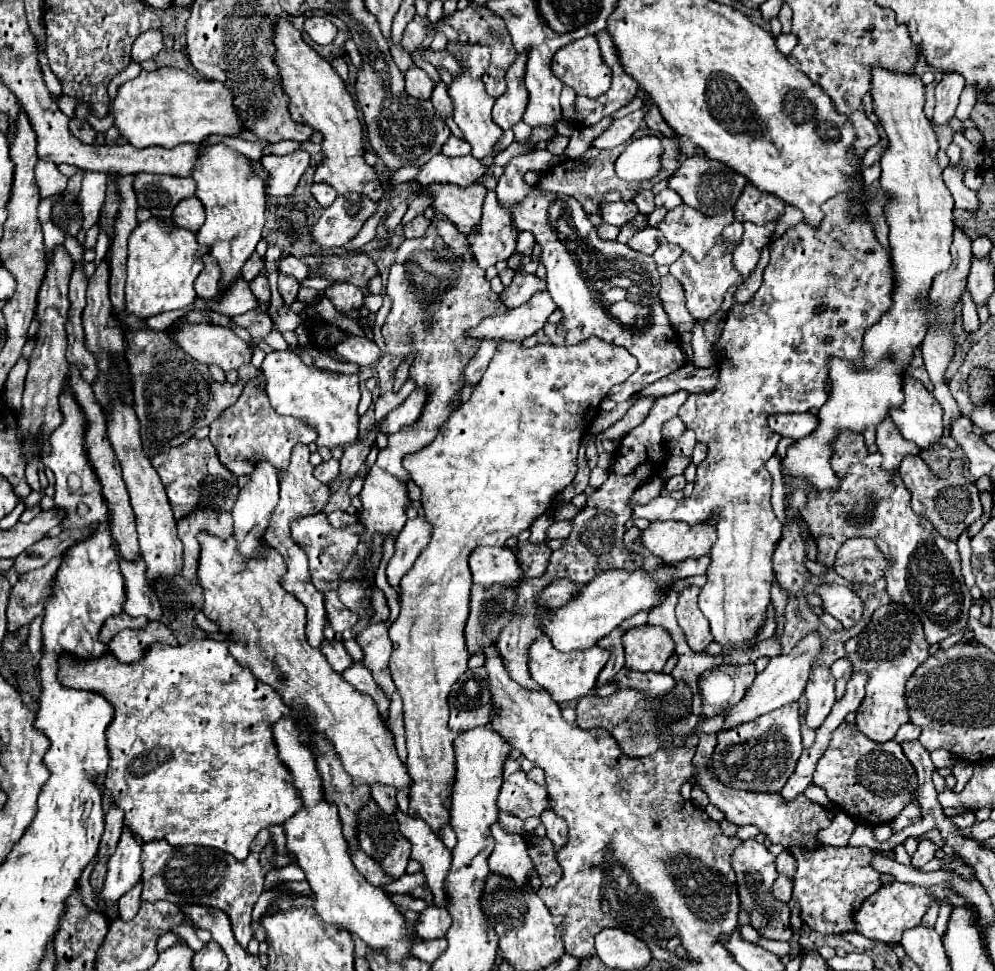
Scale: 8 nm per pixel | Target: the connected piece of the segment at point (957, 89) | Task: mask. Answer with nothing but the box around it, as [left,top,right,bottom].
[932,73,964,125]

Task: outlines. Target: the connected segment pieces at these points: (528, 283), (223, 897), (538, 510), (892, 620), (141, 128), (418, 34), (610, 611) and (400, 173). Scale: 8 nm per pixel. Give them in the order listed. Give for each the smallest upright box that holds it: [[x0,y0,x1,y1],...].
[[500,271,546,309],[142,841,270,949],[388,337,636,833],[846,601,928,743],[110,67,244,147],[402,15,434,53],[538,565,672,651],[390,165,420,187]]

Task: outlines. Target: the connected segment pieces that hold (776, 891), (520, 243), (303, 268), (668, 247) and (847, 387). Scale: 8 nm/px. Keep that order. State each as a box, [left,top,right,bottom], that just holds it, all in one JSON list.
[[770,875,792,903],[516,231,535,253],[280,255,310,283],[654,243,682,265],[782,65,954,489]]

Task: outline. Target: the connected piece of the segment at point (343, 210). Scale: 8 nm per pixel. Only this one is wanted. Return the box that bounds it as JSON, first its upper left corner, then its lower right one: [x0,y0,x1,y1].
[310,197,376,249]

